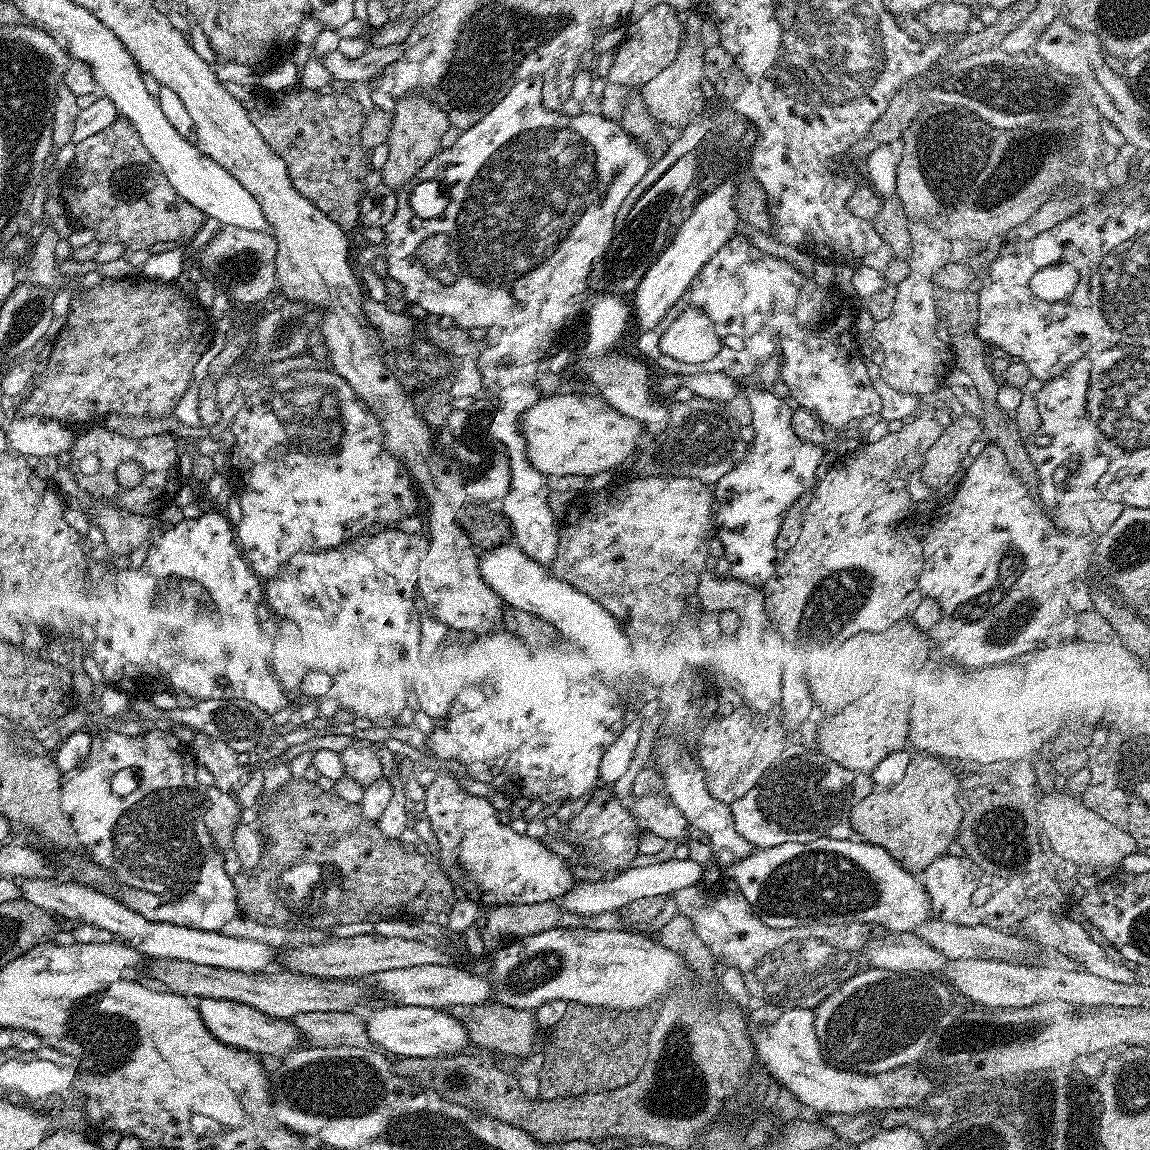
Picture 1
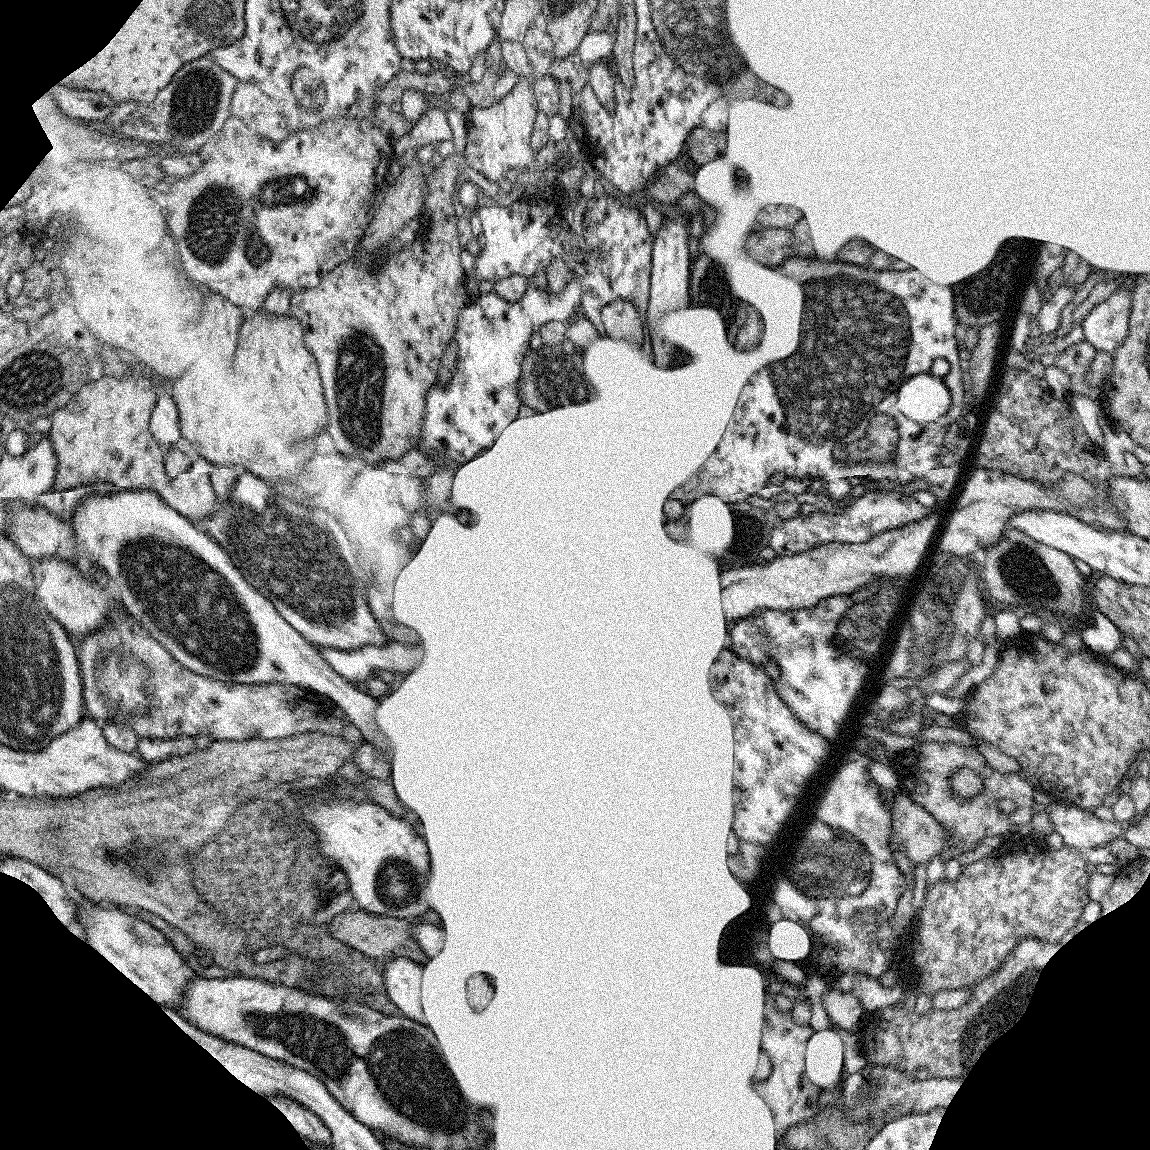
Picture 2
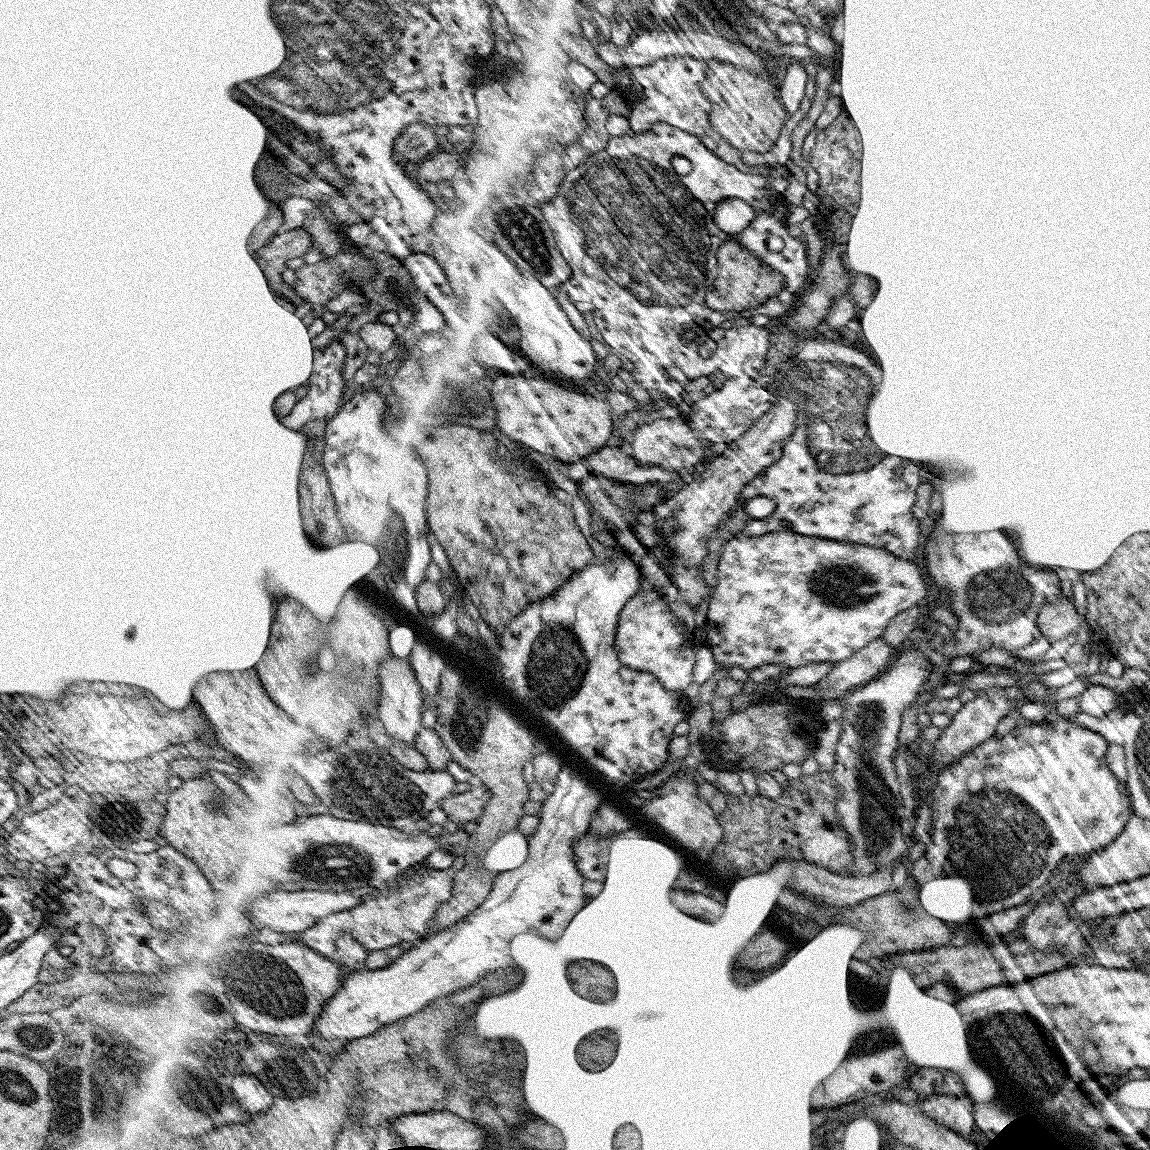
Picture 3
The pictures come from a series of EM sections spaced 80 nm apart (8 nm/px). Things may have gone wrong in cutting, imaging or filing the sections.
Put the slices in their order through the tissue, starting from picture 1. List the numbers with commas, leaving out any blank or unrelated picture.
1, 2, 3

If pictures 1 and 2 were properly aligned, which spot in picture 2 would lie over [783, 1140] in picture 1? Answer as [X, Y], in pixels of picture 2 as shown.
[14, 830]

